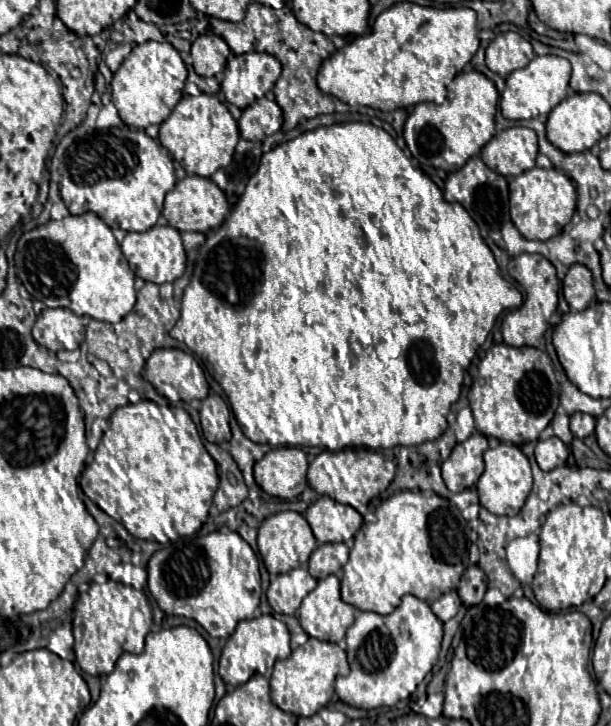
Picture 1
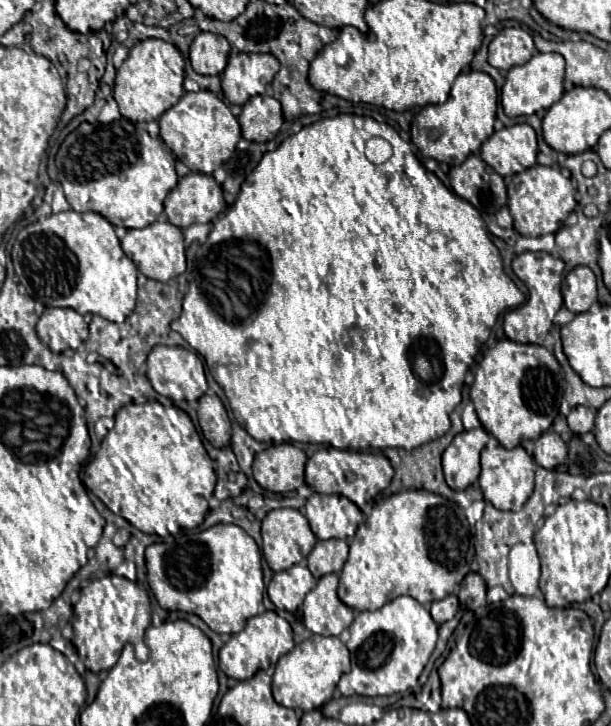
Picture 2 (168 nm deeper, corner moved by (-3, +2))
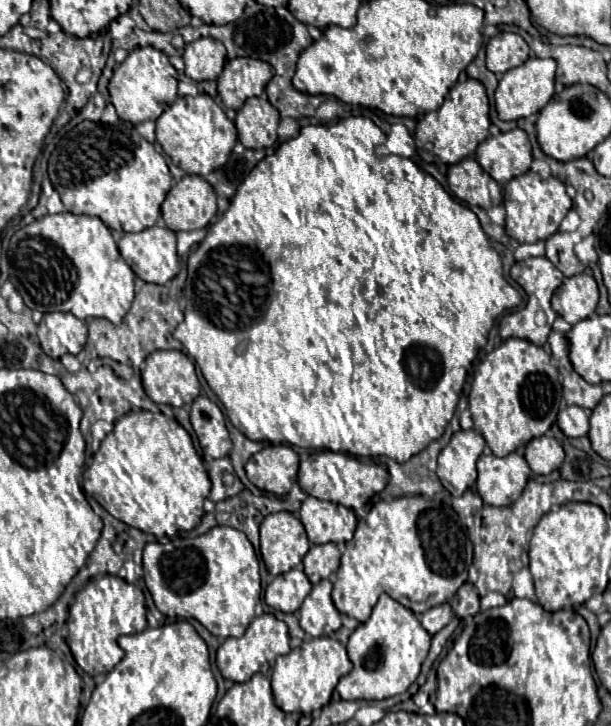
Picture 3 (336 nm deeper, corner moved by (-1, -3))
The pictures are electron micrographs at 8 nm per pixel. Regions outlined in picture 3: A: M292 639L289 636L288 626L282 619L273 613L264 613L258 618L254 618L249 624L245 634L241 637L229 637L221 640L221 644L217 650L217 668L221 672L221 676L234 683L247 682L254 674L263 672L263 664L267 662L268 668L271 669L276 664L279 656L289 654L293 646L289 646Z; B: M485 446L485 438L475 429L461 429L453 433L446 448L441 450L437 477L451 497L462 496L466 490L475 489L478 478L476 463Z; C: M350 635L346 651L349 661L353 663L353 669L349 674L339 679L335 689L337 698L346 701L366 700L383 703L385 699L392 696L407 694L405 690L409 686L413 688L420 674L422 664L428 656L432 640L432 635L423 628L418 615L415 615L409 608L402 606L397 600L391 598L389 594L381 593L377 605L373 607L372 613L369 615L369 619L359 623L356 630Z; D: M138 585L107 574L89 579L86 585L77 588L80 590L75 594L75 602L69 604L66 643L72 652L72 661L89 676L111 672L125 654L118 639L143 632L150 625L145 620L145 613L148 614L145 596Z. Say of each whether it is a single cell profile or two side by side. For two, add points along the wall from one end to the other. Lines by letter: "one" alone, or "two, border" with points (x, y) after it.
A: one
B: one
C: one
D: one

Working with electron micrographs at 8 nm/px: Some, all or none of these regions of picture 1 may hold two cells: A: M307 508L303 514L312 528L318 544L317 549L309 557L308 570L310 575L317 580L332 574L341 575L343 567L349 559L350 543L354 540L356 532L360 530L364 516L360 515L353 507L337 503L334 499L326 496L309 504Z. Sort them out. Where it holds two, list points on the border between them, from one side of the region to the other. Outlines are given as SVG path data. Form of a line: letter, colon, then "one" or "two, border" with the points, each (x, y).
A: two, border (318, 545), (323, 542), (344, 542), (349, 545)

